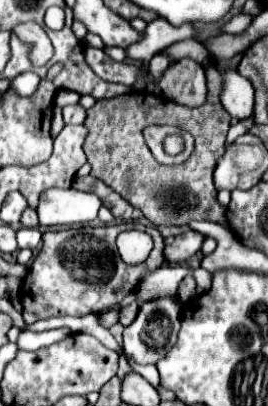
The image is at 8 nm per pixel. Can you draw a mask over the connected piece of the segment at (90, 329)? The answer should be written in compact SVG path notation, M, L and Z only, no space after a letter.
M87 315L87 317L49 317L45 321L37 321L35 325L31 325L29 329L33 331L45 331L45 329L53 329L53 327L69 327L73 333L89 333L93 337L97 337L105 347L121 353L123 349L117 345L117 341L113 339L113 335L101 325L99 315Z

